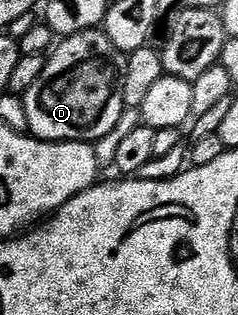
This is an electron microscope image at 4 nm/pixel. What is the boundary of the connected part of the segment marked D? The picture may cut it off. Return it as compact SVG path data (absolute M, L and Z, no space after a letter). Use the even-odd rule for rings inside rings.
M102 30L66 36L44 62L41 86L30 87L25 92L30 134L45 143L95 145L106 140L117 131L125 110L123 78L126 72L127 56L115 48Z

